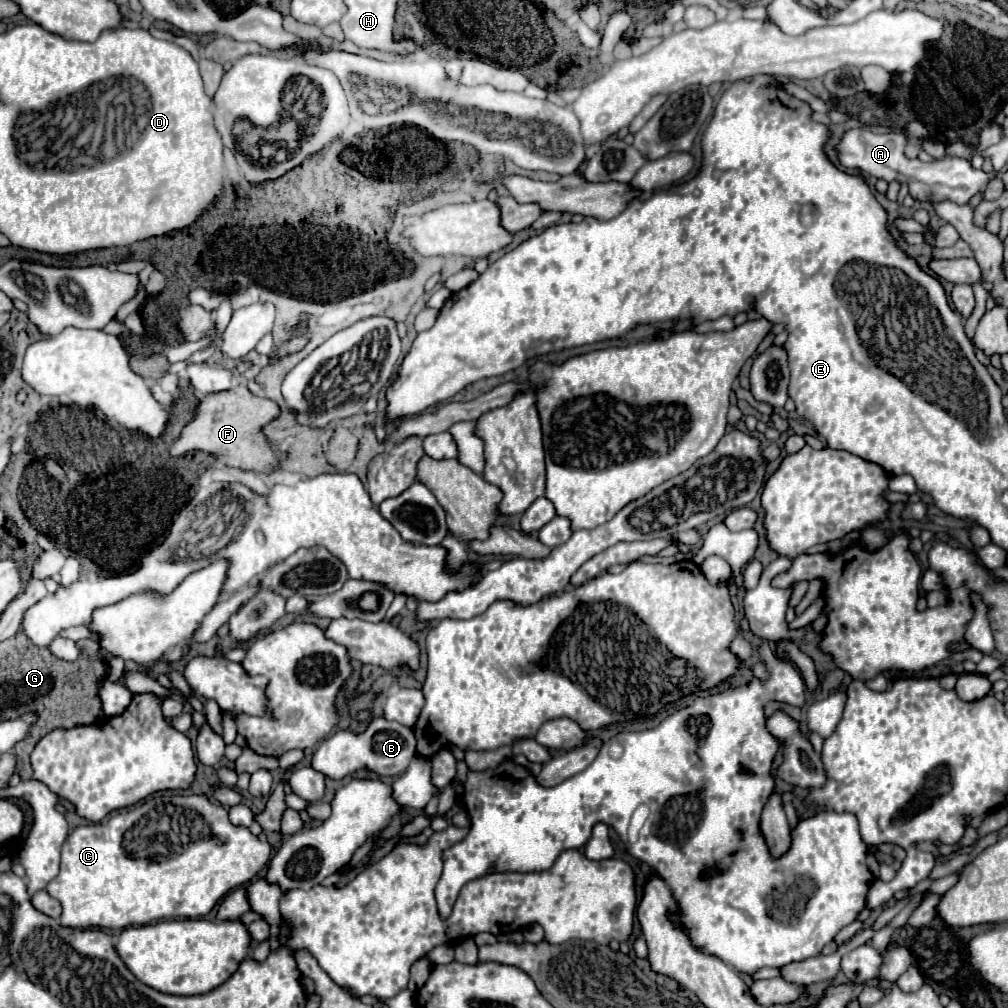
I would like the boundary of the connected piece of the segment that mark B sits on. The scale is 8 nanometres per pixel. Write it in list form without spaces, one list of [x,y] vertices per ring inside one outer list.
[[[374,716],[368,720],[362,732],[338,730],[330,738],[326,738],[314,752],[312,768],[332,780],[342,780],[348,774],[354,774],[362,768],[368,768],[378,776],[400,776],[410,766],[414,756],[416,756],[416,738],[412,728],[402,726],[400,722],[394,720],[386,720],[384,716]]]

